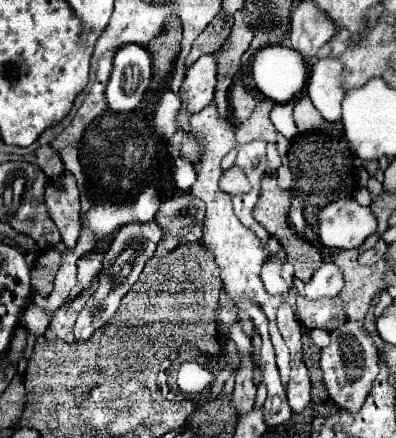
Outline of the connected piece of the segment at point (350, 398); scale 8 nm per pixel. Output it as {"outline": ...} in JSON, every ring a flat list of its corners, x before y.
{"outline":[[345,321,341,327,331,331,331,343,321,351,321,369,329,397,343,411,359,411,371,391,375,377,379,375,377,345,361,321]]}

